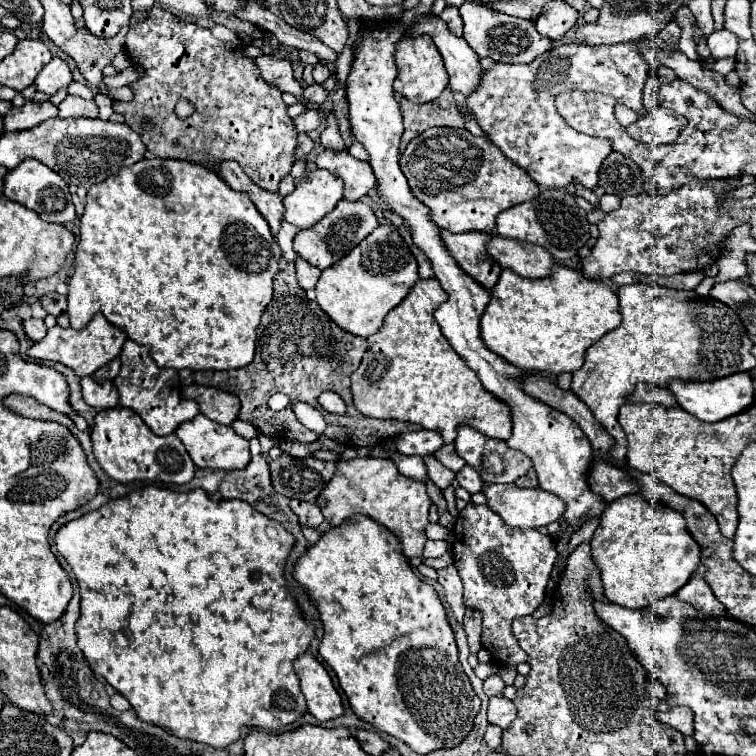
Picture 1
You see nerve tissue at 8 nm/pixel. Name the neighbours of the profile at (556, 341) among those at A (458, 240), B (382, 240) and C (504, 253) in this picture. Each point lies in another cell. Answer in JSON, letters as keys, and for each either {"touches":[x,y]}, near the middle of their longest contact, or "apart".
{"A":{"touches":[497,280]},"B":"apart","C":{"touches":[529,277]}}

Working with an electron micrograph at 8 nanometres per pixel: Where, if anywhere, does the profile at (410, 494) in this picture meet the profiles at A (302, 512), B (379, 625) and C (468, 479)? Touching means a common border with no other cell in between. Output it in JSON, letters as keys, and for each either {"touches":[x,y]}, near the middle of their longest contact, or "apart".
{"A":{"touches":[319,509]},"B":{"touches":[381,525]},"C":"apart"}

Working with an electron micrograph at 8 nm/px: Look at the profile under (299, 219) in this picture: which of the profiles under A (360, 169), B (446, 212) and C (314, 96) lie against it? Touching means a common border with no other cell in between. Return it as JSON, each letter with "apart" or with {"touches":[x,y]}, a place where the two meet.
{"A":{"touches":[337,177]},"B":"apart","C":"apart"}

